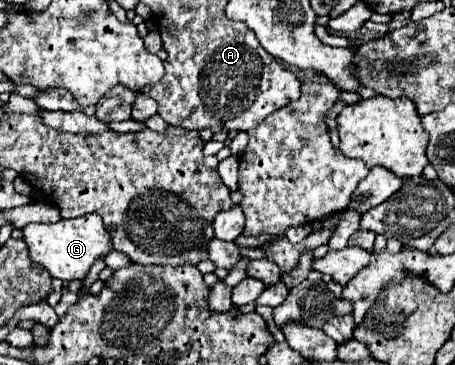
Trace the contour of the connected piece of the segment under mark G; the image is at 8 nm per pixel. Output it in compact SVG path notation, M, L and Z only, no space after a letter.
M83 215L75 219L59 219L57 223L29 223L23 227L23 241L29 247L29 257L61 281L85 279L89 267L105 257L111 247L111 235L105 231L99 215Z

